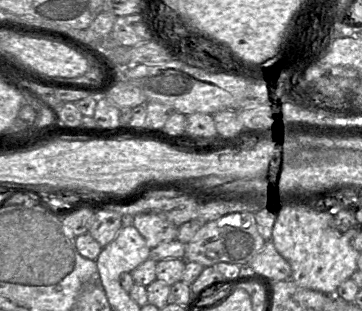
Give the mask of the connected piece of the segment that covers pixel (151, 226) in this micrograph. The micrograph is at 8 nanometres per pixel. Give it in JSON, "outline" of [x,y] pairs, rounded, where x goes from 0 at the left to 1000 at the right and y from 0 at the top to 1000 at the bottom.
{"outline":[[[384,685],[351,714],[367,720],[417,801],[442,781],[489,772],[492,730],[428,688]]]}

